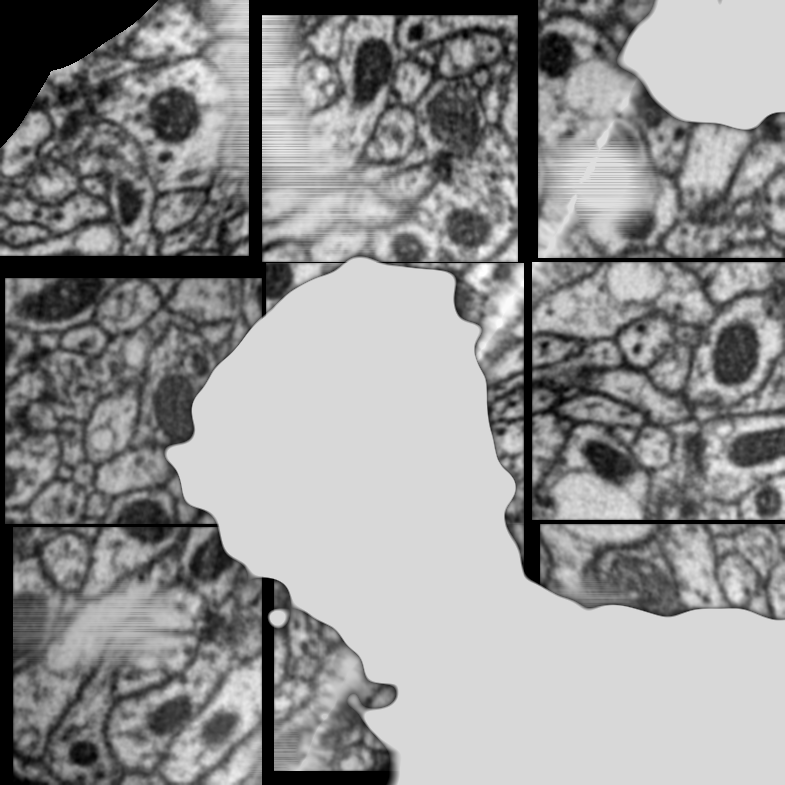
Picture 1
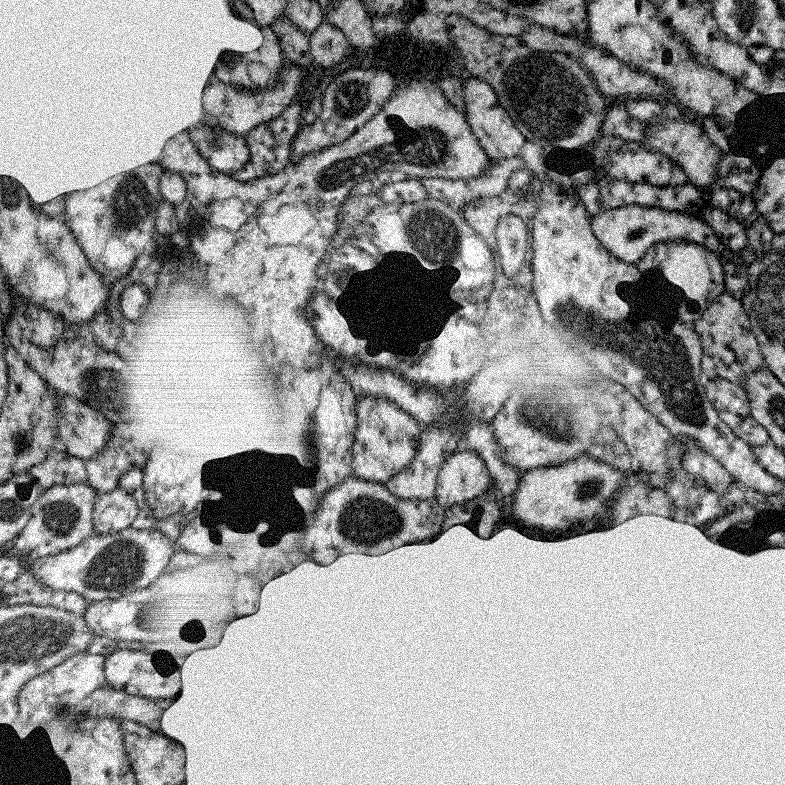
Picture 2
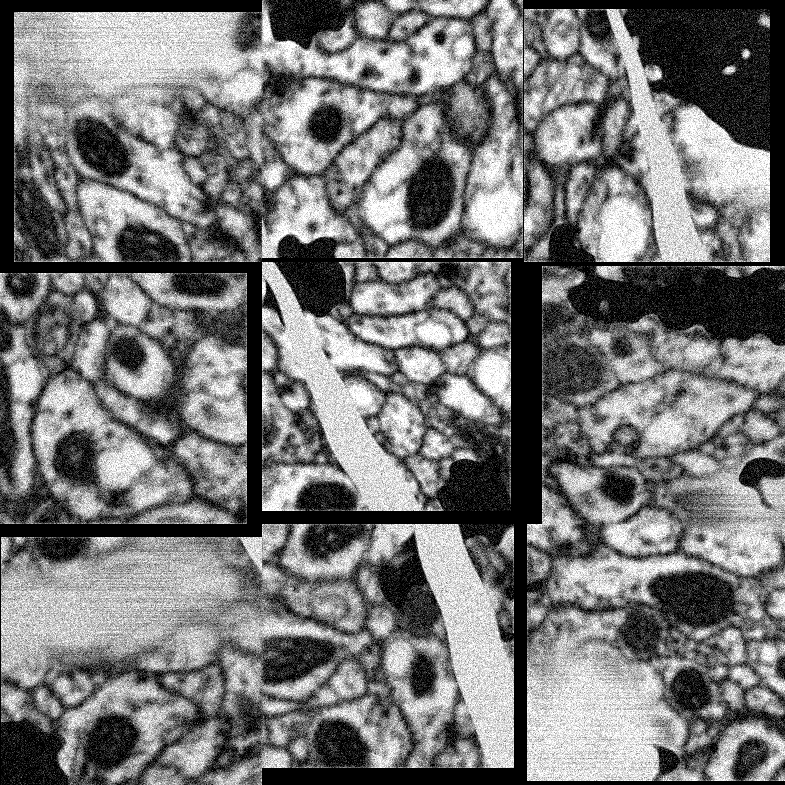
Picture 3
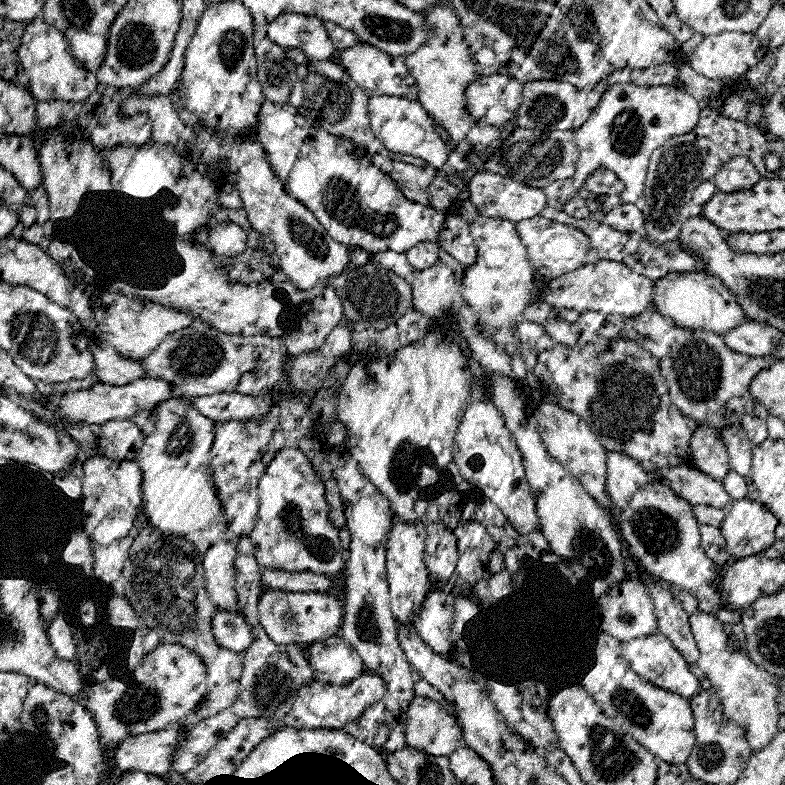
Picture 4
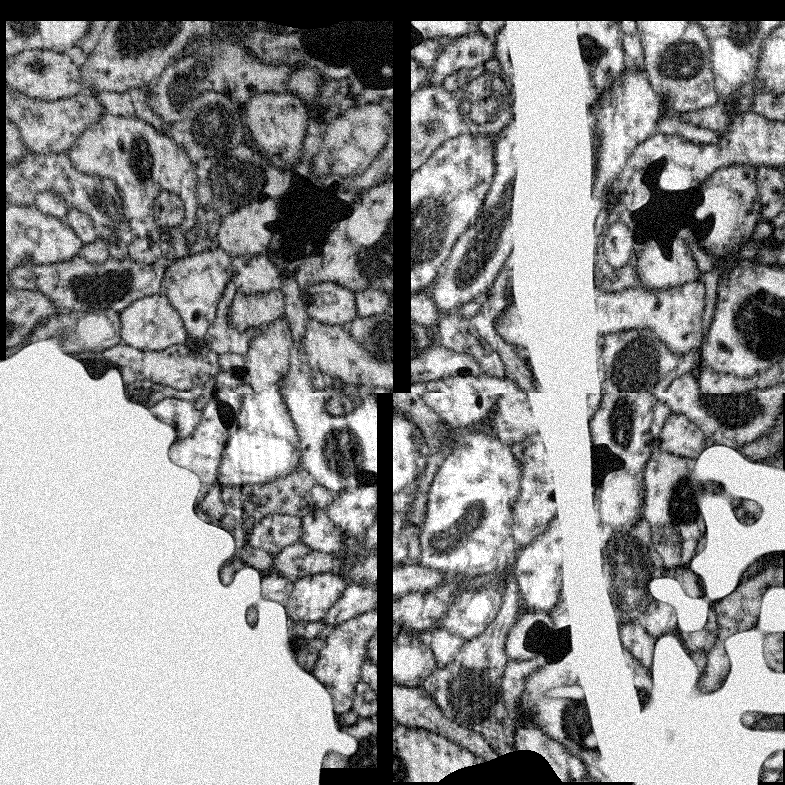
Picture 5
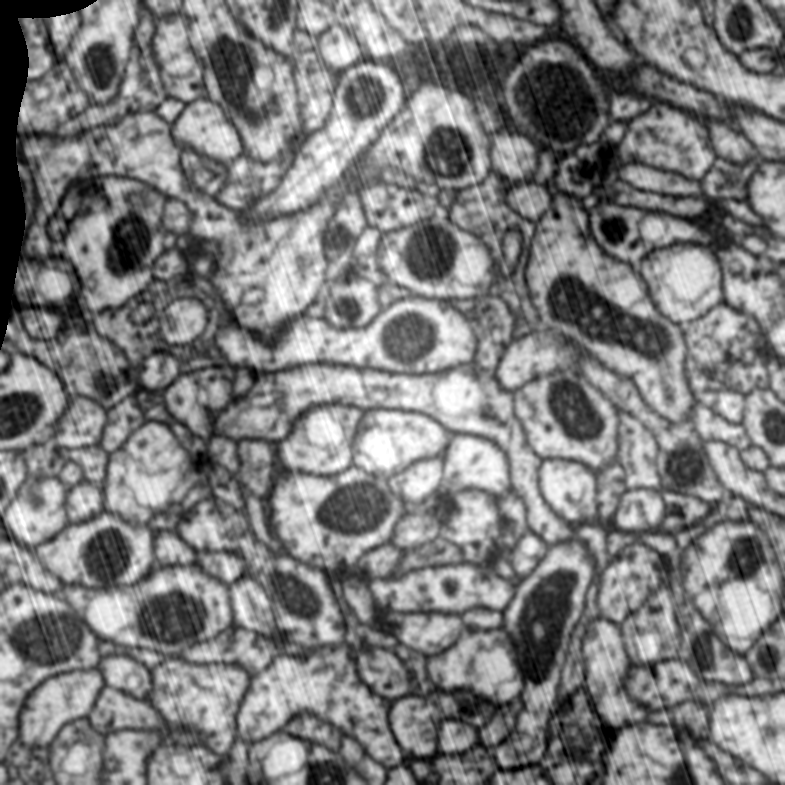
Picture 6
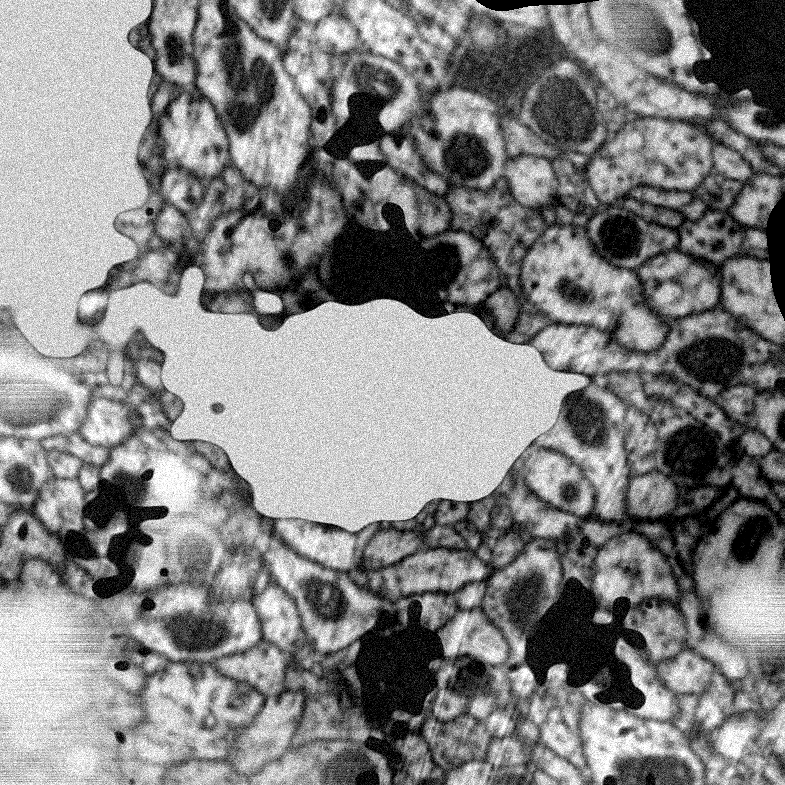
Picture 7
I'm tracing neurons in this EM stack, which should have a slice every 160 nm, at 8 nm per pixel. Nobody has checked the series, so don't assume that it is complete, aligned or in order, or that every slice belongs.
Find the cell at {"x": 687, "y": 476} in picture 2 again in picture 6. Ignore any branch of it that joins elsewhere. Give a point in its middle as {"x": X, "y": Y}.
{"x": 683, "y": 512}

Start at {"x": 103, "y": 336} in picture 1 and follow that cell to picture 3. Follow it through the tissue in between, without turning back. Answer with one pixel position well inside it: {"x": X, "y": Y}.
{"x": 784, "y": 577}

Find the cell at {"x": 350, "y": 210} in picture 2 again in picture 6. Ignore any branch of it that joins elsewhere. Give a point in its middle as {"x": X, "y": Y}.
{"x": 365, "y": 259}

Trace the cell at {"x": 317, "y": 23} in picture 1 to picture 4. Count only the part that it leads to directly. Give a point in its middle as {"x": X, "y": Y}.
{"x": 533, "y": 41}

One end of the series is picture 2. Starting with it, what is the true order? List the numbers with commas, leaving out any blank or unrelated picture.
2, 6, 7, 3, 5, 4, 1

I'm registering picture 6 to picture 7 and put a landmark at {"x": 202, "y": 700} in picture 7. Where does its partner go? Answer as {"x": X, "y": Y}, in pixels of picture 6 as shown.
{"x": 183, "y": 689}

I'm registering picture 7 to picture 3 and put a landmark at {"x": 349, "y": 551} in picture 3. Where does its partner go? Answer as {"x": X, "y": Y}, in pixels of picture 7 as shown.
{"x": 88, "y": 303}

